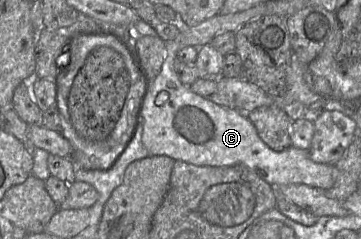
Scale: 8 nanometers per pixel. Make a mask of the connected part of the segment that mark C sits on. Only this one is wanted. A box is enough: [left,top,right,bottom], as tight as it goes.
[142,52,336,191]

